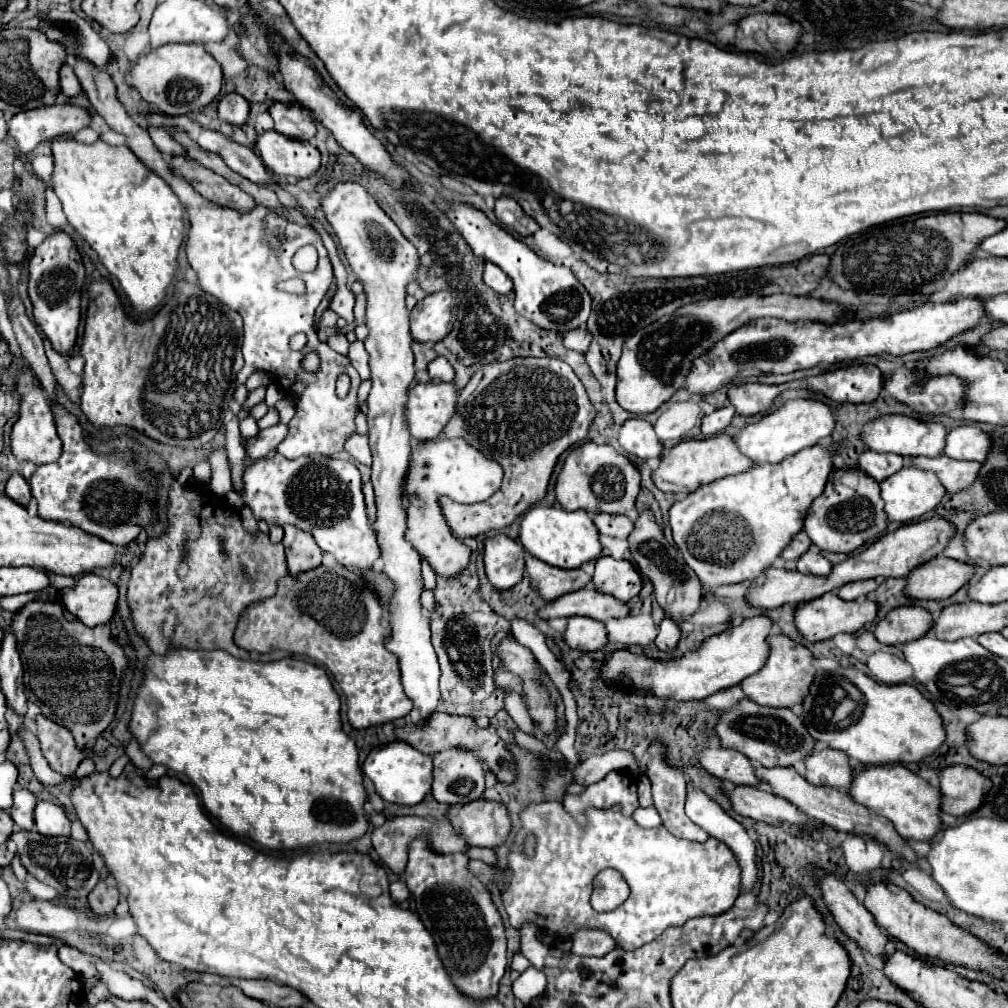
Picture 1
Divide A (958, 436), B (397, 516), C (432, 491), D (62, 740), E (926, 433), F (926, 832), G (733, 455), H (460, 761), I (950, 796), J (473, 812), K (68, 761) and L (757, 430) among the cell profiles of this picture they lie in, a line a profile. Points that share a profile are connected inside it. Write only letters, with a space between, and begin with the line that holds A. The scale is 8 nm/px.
A
B
C
D K
E
F
G
H
I
J
L

